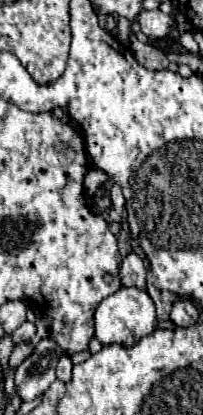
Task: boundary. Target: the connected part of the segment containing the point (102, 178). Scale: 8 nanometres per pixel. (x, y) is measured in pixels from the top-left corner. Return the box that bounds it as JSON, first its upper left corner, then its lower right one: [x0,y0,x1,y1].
[84,167,108,195]

